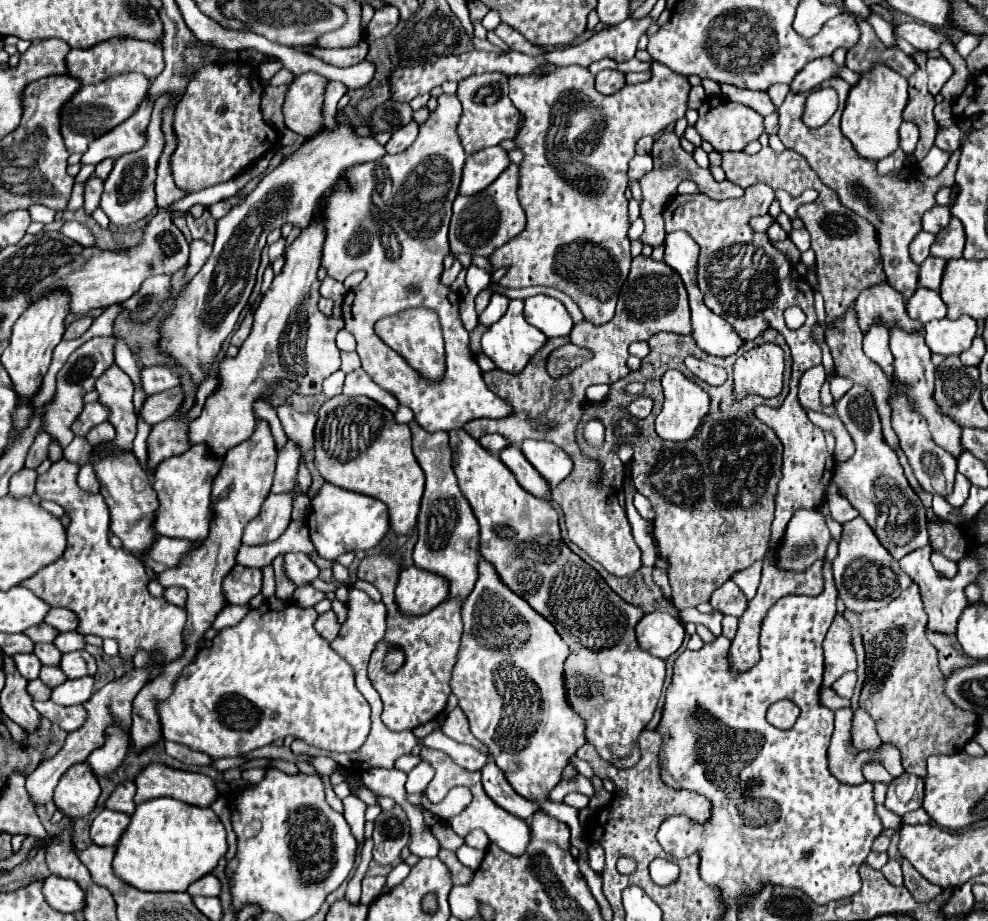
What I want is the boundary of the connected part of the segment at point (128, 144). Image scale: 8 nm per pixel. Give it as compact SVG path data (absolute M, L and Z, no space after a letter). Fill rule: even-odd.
M148 95L142 99L140 107L132 117L128 117L120 127L104 133L102 137L94 139L88 151L82 155L82 165L96 165L106 157L120 157L130 151L138 151L144 145L144 131L150 121L152 113L152 99Z

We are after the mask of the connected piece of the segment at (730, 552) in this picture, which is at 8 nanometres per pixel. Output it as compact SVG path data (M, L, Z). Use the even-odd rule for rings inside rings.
M656 333L648 339L650 353L648 353L648 357L642 359L640 369L632 371L630 375L624 377L624 383L630 383L630 381L644 383L644 395L648 395L656 401L650 417L646 417L638 423L640 431L642 431L640 437L628 439L628 443L634 449L634 457L630 461L630 475L632 475L632 483L634 483L636 491L642 493L650 501L650 505L656 513L656 517L654 517L654 539L658 543L660 557L668 559L668 563L670 563L668 577L670 577L670 587L672 587L672 601L678 609L690 609L690 607L696 607L700 603L708 603L710 593L716 587L724 585L736 571L742 571L742 569L750 567L754 561L762 559L766 549L768 549L770 523L774 519L774 495L776 495L776 485L780 481L780 467L782 467L782 441L766 423L762 423L754 415L754 409L758 405L773 404L773 407L780 407L784 403L789 392L791 359L790 362L785 363L784 384L780 395L769 400L762 399L762 397L750 397L750 399L746 397L742 403L736 403L734 397L732 397L734 395L732 371L736 359L746 353L748 349L760 345L758 343L770 341L768 337L772 337L772 335L764 333L760 339L745 342L732 357L718 359L718 357L712 357L712 355L706 355L704 351L700 351L690 337L682 337L682 335L676 335L676 333ZM688 355L724 367L728 371L726 383L720 385L720 387L712 387L704 381L698 383L698 379L684 367L684 359ZM668 369L680 369L688 379L702 385L704 391L708 391L708 395L712 399L712 407L710 407L708 415L704 417L700 431L692 439L680 441L680 443L664 441L654 431L654 419L660 413L662 403L664 403L660 377Z

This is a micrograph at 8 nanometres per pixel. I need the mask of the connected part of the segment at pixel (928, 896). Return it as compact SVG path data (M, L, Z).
M905 859L901 861L901 868L904 877L904 887L912 893L912 897L920 903L928 903L932 901L936 895L942 893L942 889L938 889L936 885L928 883L914 867Z

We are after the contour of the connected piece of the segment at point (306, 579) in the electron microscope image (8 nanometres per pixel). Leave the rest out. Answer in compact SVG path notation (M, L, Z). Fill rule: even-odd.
M286 553L284 555L284 575L290 583L296 587L310 585L318 577L320 569L314 565L314 561L304 553Z

